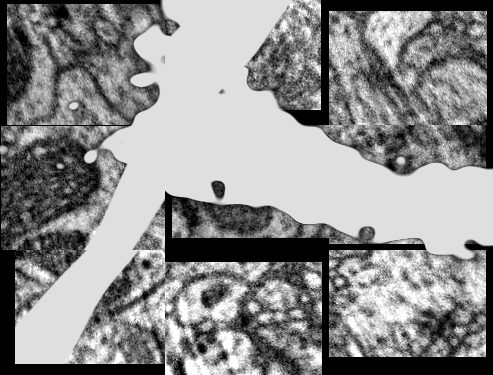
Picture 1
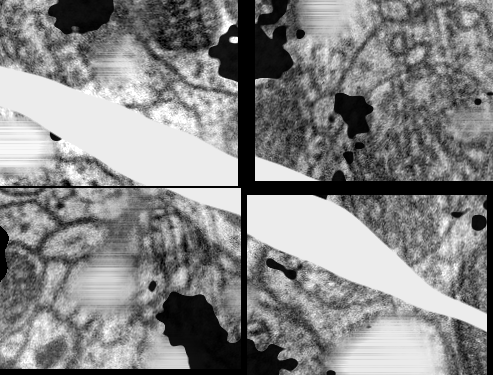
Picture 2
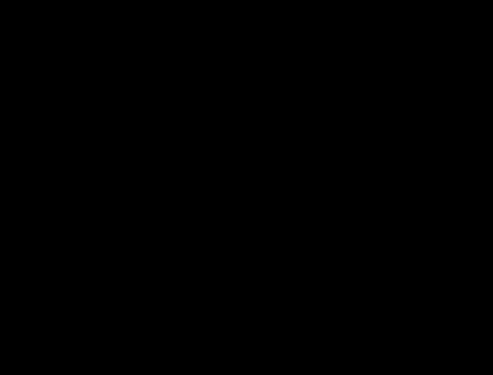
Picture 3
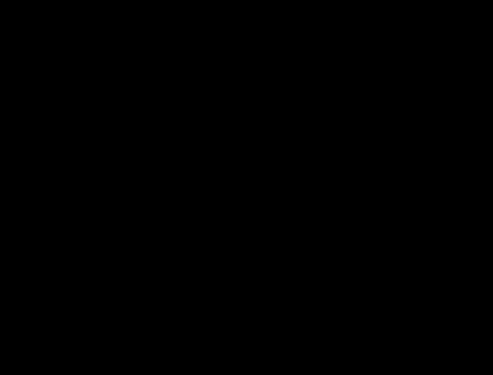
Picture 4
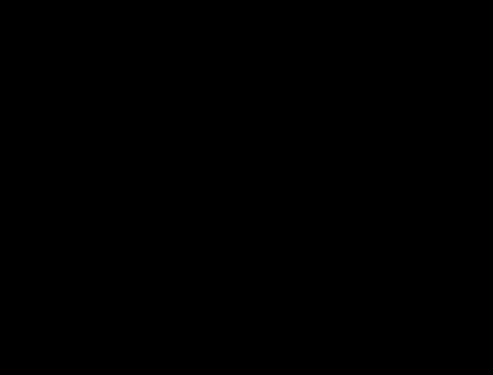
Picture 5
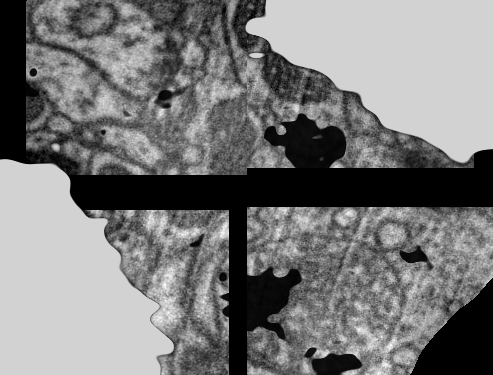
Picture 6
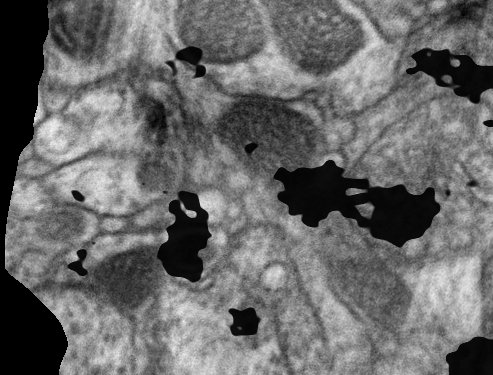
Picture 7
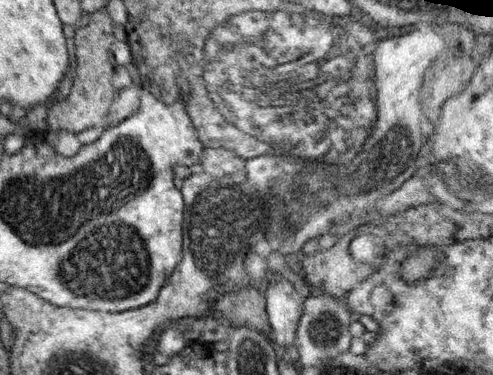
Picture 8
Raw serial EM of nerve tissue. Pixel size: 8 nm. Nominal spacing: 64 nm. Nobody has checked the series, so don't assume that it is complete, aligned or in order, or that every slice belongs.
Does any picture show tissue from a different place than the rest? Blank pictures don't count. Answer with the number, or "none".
none

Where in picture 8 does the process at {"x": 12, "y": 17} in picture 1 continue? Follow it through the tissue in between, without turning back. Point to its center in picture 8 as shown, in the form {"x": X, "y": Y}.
{"x": 93, "y": 91}

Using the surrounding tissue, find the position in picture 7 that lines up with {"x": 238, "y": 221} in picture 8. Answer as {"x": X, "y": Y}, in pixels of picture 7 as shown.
{"x": 275, "y": 154}

